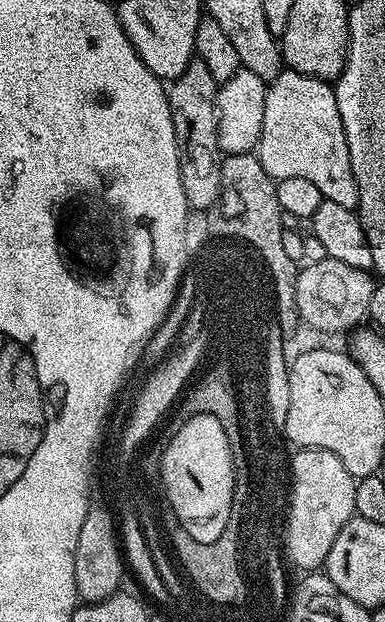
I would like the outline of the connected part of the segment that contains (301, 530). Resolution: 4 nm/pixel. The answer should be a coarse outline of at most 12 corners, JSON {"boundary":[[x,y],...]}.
{"boundary":[[331,451],[291,457],[291,562],[317,571],[354,516]]}

